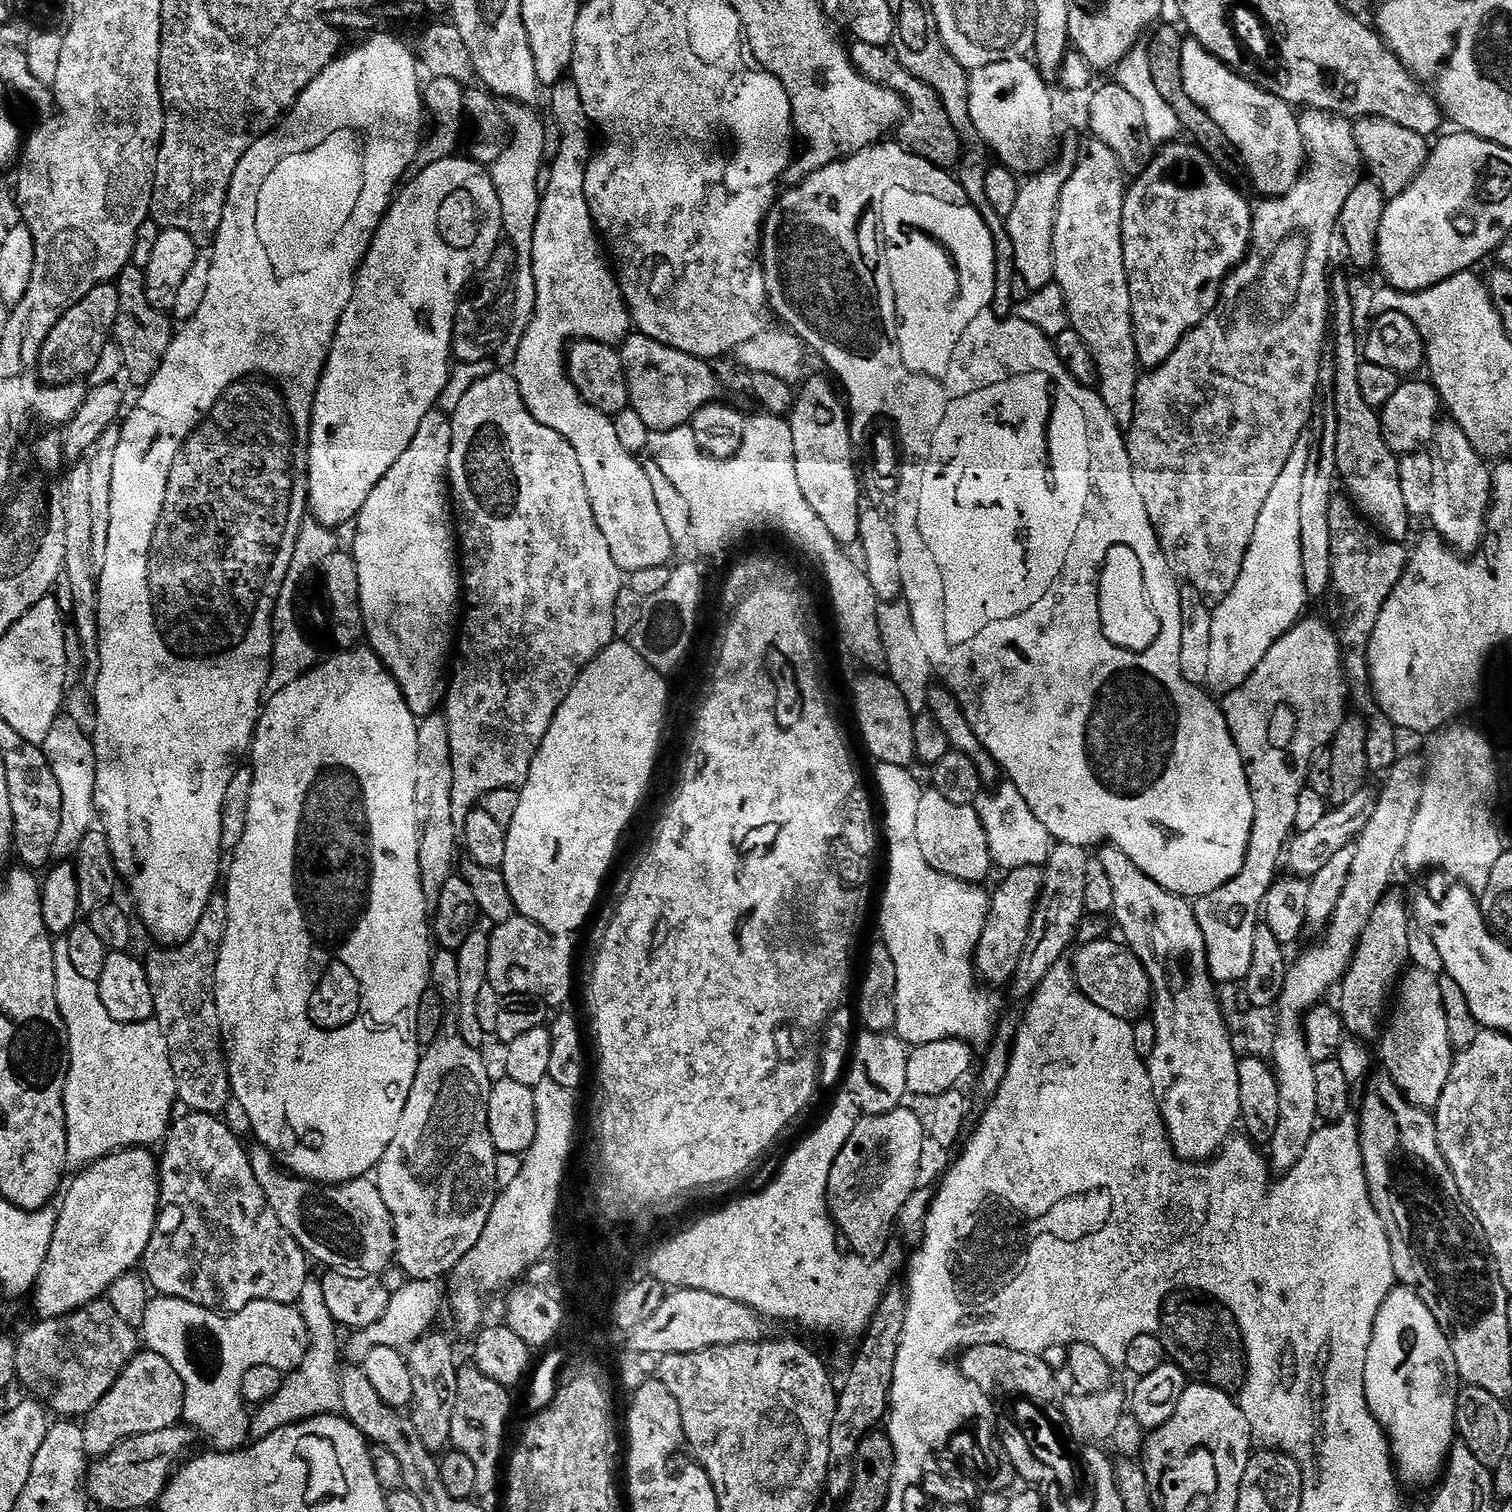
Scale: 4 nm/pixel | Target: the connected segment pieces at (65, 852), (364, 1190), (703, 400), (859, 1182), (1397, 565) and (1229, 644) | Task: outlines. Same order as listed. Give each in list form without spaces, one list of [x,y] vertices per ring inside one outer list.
[[[61,714],[57,717],[46,740],[42,745],[46,758],[50,762],[50,770],[54,770],[54,778],[58,778],[58,787],[62,790],[62,823],[58,825],[58,834],[52,847],[53,857],[57,861],[67,861],[75,857],[78,846],[82,846],[82,838],[93,831],[97,819],[96,810],[96,755],[92,745],[92,737],[72,716]]]
[[[255,1147],[248,1148],[248,1157],[258,1186],[262,1186],[274,1214],[278,1214],[278,1222],[286,1226],[300,1249],[315,1263],[317,1260],[325,1264],[323,1267],[328,1270],[375,1277],[393,1267],[396,1259],[394,1222],[390,1210],[386,1210],[386,1202],[382,1202],[375,1179],[361,1178],[347,1180],[344,1184],[318,1186],[314,1180],[305,1180],[282,1170],[269,1148]]]
[[[639,334],[629,335],[618,351],[624,363],[629,405],[653,432],[683,428],[698,409],[719,401],[720,380],[707,360]]]
[[[901,1106],[890,1110],[886,1114],[878,1114],[877,1116],[869,1116],[867,1114],[861,1115],[860,1121],[854,1126],[854,1134],[847,1142],[842,1146],[842,1150],[838,1154],[838,1158],[834,1162],[834,1166],[830,1170],[830,1178],[828,1179],[828,1211],[832,1213],[832,1220],[836,1223],[837,1229],[848,1239],[847,1247],[851,1249],[857,1256],[863,1256],[865,1260],[869,1262],[876,1262],[881,1259],[880,1255],[888,1248],[888,1239],[892,1236],[892,1228],[897,1227],[900,1211],[902,1206],[906,1206],[908,1199],[913,1196],[918,1190],[916,1184],[920,1180],[920,1163],[924,1160],[924,1140],[926,1144],[926,1124],[916,1112],[911,1112],[908,1106]]]
[[[1349,499],[1347,502],[1334,502],[1334,508],[1330,508],[1330,526],[1344,526],[1346,534],[1340,534],[1340,540],[1330,542],[1330,550],[1334,550],[1336,562],[1330,562],[1332,587],[1327,601],[1327,615],[1334,625],[1336,640],[1340,643],[1340,662],[1344,666],[1347,695],[1351,705],[1353,702],[1356,706],[1355,711],[1364,717],[1367,726],[1366,752],[1369,769],[1383,771],[1391,768],[1399,757],[1396,742],[1398,732],[1395,725],[1380,711],[1380,705],[1372,692],[1368,670],[1368,643],[1374,634],[1374,626],[1378,626],[1378,614],[1382,614],[1382,606],[1388,601],[1394,586],[1404,573],[1409,553],[1406,548],[1404,552],[1403,543],[1394,540],[1384,539],[1381,544],[1376,544],[1374,534],[1370,534],[1370,530],[1362,526],[1364,520]]]
[[[1300,439],[1294,446],[1290,458],[1286,458],[1286,466],[1282,466],[1282,474],[1278,474],[1278,482],[1274,482],[1266,502],[1262,506],[1262,514],[1258,514],[1258,526],[1254,526],[1254,538],[1246,550],[1246,558],[1242,562],[1242,574],[1238,574],[1238,582],[1234,582],[1234,590],[1215,605],[1210,626],[1210,670],[1207,687],[1213,693],[1227,694],[1248,681],[1248,675],[1266,658],[1270,646],[1282,638],[1296,625],[1296,621],[1305,615],[1304,579],[1302,578],[1302,544],[1300,527],[1298,526],[1298,505],[1302,499],[1302,474],[1306,470],[1306,458],[1310,458],[1308,440]]]

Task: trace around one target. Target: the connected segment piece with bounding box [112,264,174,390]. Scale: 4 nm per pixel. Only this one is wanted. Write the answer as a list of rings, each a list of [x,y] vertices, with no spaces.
[[[129,264],[120,272],[116,279],[119,292],[119,308],[117,321],[113,328],[114,340],[117,340],[128,378],[132,385],[142,390],[153,380],[154,374],[160,368],[166,350],[172,344],[174,327],[168,317],[160,314],[148,298],[147,273],[143,267]]]

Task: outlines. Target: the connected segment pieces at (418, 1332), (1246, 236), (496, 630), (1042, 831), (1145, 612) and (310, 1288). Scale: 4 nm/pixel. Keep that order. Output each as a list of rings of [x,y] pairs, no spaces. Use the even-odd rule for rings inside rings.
[[[408,1280],[400,1289],[392,1292],[392,1301],[388,1303],[386,1314],[374,1326],[366,1326],[362,1330],[351,1333],[346,1340],[346,1356],[352,1362],[363,1361],[370,1350],[375,1347],[392,1347],[399,1350],[407,1349],[416,1343],[433,1327],[436,1315],[444,1308],[444,1283],[439,1280]]]
[[[1180,143],[1164,144],[1124,193],[1122,246],[1132,303],[1132,333],[1136,359],[1148,370],[1166,362],[1182,337],[1200,323],[1200,299],[1204,291],[1215,280],[1223,281],[1247,256],[1248,245],[1252,243],[1253,205],[1248,205],[1247,198],[1224,177],[1227,175],[1197,144]]]
[[[511,371],[492,372],[489,376],[484,376],[481,380],[476,380],[464,393],[460,396],[460,401],[456,404],[456,409],[451,409],[450,419],[452,422],[452,449],[450,450],[450,462],[448,463],[448,482],[450,485],[450,500],[454,505],[455,515],[458,517],[458,552],[462,557],[462,623],[458,628],[458,648],[460,644],[460,657],[456,660],[456,669],[451,669],[450,679],[446,684],[446,699],[442,704],[442,714],[448,720],[448,733],[450,734],[450,754],[452,755],[452,765],[454,766],[454,790],[450,790],[450,810],[454,810],[454,822],[457,826],[462,826],[466,822],[468,815],[477,811],[480,800],[490,790],[502,790],[503,788],[519,789],[523,785],[524,780],[530,774],[530,766],[536,757],[536,751],[542,746],[542,738],[546,738],[546,734],[550,730],[550,726],[556,717],[556,711],[559,710],[561,702],[570,694],[570,690],[576,685],[576,680],[581,672],[608,647],[613,643],[616,636],[616,623],[614,622],[614,606],[616,599],[622,587],[622,573],[620,567],[614,562],[614,558],[610,558],[610,546],[606,543],[606,537],[602,535],[602,530],[598,530],[598,522],[594,518],[594,506],[590,506],[590,494],[586,494],[586,482],[582,478],[582,465],[578,463],[578,454],[574,454],[574,446],[570,446],[570,442],[566,442],[566,438],[562,438],[562,434],[558,434],[554,430],[550,430],[550,426],[542,426],[542,422],[538,422],[538,418],[534,418],[534,414],[530,414],[530,410],[526,406],[526,402],[522,398],[522,394],[518,390],[518,382]]]
[[[1010,782],[997,783],[991,790],[981,791],[974,807],[978,818],[982,818],[990,842],[992,863],[997,869],[1004,868],[1005,873],[1010,873],[1022,866],[1038,868],[1047,863],[1054,847],[1052,835],[1046,826],[1042,826],[1042,822],[1038,822],[1038,817],[1034,815],[1034,810],[1030,810],[1026,798],[1022,798],[1018,786]]]
[[[1116,546],[1104,565],[1099,586],[1099,610],[1103,633],[1120,649],[1145,652],[1155,645],[1161,632],[1159,613],[1145,590],[1145,570],[1142,562],[1125,546]]]
[[[309,1278],[306,1286],[302,1286],[298,1311],[308,1331],[308,1349],[300,1365],[285,1375],[282,1390],[278,1390],[274,1398],[259,1405],[251,1413],[250,1436],[253,1441],[274,1434],[274,1430],[282,1430],[282,1426],[297,1424],[315,1416],[331,1416],[342,1409],[342,1336],[340,1340],[341,1333],[336,1319],[326,1306],[326,1297],[322,1294],[322,1279]]]

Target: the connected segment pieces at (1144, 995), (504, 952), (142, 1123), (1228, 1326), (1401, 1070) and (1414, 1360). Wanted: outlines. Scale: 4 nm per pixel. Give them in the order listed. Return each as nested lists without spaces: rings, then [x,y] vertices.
[[[1092,940],[1082,945],[1070,960],[1070,967],[1081,994],[1090,998],[1094,1006],[1114,1014],[1114,1018],[1135,1022],[1151,1009],[1152,980],[1131,948],[1116,940]]]
[[[515,914],[491,929],[487,983],[494,986],[501,998],[535,996],[549,1006],[566,1003],[572,996],[572,940],[571,935],[555,936],[534,921]]]
[[[66,943],[54,947],[56,959],[56,993],[58,1010],[68,1031],[68,1077],[64,1091],[64,1109],[68,1127],[68,1163],[87,1166],[118,1152],[122,1148],[159,1145],[167,1137],[173,1123],[172,1107],[177,1107],[176,1075],[170,1066],[170,1054],[166,1038],[155,1019],[141,1024],[114,1022],[102,1006],[102,998],[96,989],[96,982],[87,981],[74,970]]]
[[[1181,1290],[1168,1298],[1164,1305],[1160,1322],[1159,1337],[1164,1343],[1164,1351],[1175,1363],[1179,1364],[1189,1377],[1195,1378],[1199,1383],[1209,1384],[1211,1388],[1217,1388],[1229,1394],[1236,1394],[1247,1385],[1248,1382],[1248,1353],[1244,1351],[1244,1339],[1240,1333],[1240,1327],[1232,1312],[1221,1307],[1218,1313],[1217,1305],[1211,1299],[1201,1298],[1188,1290]]]
[[[1409,967],[1398,980],[1395,1000],[1396,1009],[1393,1012],[1391,1009],[1378,1040],[1379,1063],[1380,1060],[1384,1063],[1383,1071],[1397,1084],[1409,1104],[1421,1110],[1435,1110],[1450,1078],[1454,1059],[1446,1026],[1446,1010],[1442,1006],[1440,976],[1430,974],[1430,970]]]
[[[1403,1286],[1393,1288],[1378,1310],[1378,1318],[1374,1322],[1370,1338],[1370,1350],[1366,1354],[1364,1389],[1368,1405],[1388,1436],[1396,1471],[1405,1485],[1435,1485],[1444,1471],[1448,1454],[1458,1436],[1455,1408],[1462,1381],[1456,1369],[1454,1354],[1450,1350],[1448,1332],[1440,1329],[1432,1310],[1429,1304],[1422,1302],[1419,1291],[1411,1292]]]

